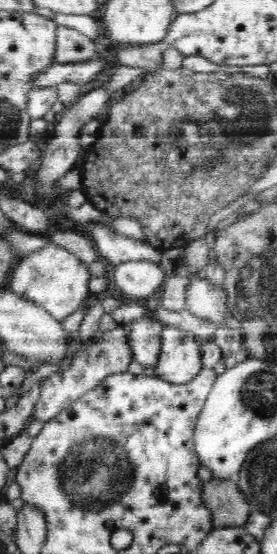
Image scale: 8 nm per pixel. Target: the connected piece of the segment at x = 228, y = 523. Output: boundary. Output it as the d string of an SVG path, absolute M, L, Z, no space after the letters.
M213 477L202 484L202 499L212 514L215 529L244 527L251 516L250 504L238 488L235 478Z

